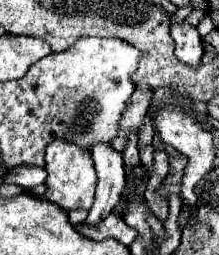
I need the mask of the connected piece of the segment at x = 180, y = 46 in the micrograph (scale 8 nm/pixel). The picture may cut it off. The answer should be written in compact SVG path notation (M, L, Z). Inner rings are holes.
M185 20L173 22L171 24L171 38L175 40L175 56L189 64L197 66L203 56L203 46L201 46L201 36L195 26L187 24Z

